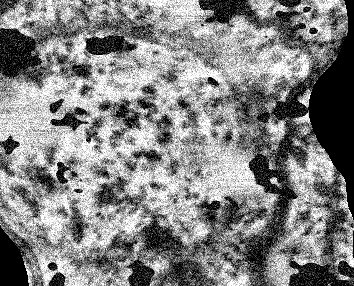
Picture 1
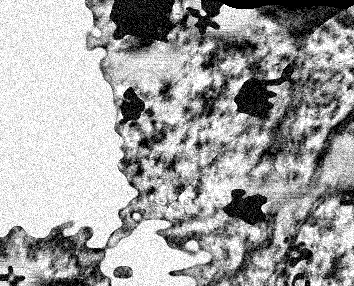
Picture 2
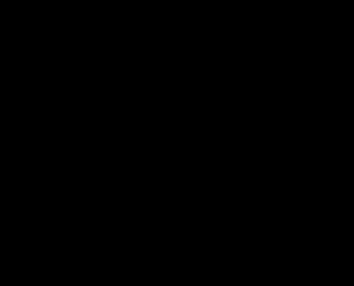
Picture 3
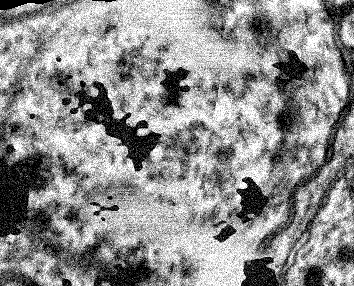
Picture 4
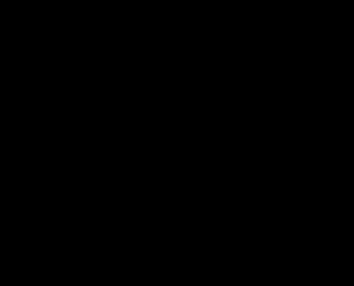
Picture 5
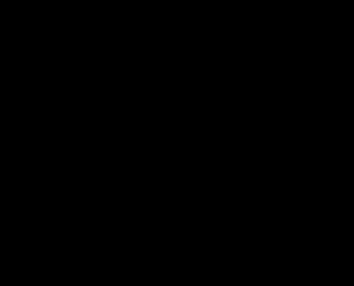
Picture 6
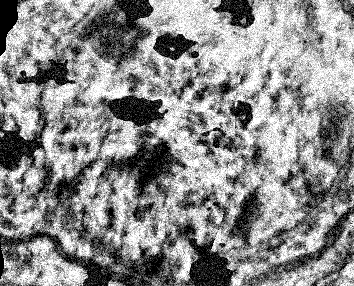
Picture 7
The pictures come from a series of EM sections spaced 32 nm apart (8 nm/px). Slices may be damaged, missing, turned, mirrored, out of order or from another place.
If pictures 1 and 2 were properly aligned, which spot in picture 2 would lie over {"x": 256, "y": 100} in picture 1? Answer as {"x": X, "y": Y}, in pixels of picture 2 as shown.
{"x": 170, "y": 236}

